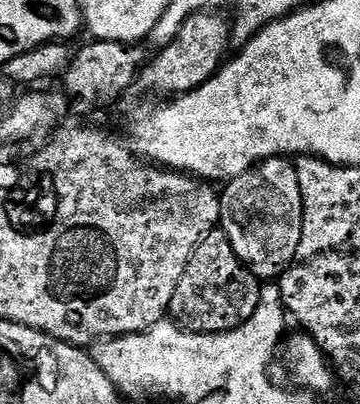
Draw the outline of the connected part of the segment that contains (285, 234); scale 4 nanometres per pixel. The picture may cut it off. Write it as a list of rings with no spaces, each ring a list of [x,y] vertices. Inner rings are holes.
[[[289,158],[263,159],[240,177],[229,180],[220,191],[220,230],[226,237],[239,261],[260,281],[277,280],[289,269],[296,257],[302,232],[302,194],[298,168]]]

